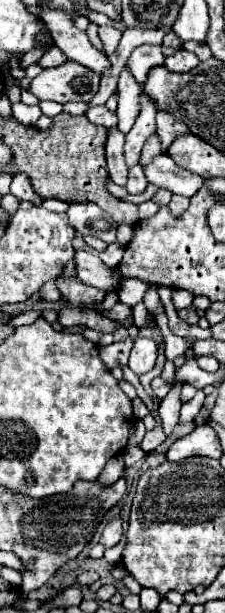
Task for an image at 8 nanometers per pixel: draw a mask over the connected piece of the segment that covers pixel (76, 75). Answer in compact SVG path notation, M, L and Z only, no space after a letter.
M65 61L59 67L43 69L31 81L29 89L41 101L49 99L57 103L69 103L69 101L89 103L89 99L99 89L99 75L93 75L93 71L81 67L79 63Z

